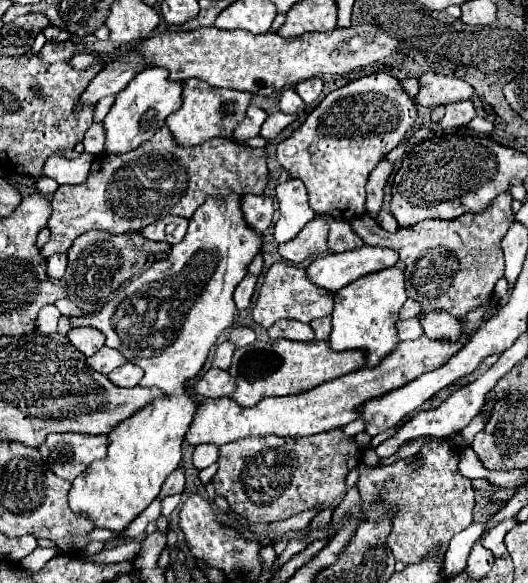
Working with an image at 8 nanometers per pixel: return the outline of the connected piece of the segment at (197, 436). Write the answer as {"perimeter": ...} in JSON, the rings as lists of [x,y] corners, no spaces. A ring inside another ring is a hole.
{"perimeter":[[[489,299],[481,307],[469,311],[465,317],[461,317],[463,329],[461,329],[461,337],[457,341],[429,339],[427,335],[421,335],[419,339],[413,339],[413,341],[399,341],[399,345],[393,349],[393,353],[389,353],[385,359],[381,359],[379,365],[353,371],[349,375],[343,375],[339,379],[323,383],[323,385],[319,385],[311,391],[305,391],[305,393],[287,395],[287,397],[267,397],[265,401],[257,403],[255,407],[241,407],[231,397],[203,399],[203,405],[199,405],[195,419],[189,427],[189,433],[185,435],[185,441],[191,445],[213,443],[213,445],[221,447],[229,441],[237,441],[247,435],[309,437],[309,435],[317,435],[317,433],[345,427],[347,423],[359,419],[359,411],[367,401],[383,397],[383,395],[391,393],[393,389],[399,389],[401,385],[415,381],[419,375],[445,365],[469,341],[469,337],[483,325],[483,321],[493,305],[497,305],[497,299]]]}

